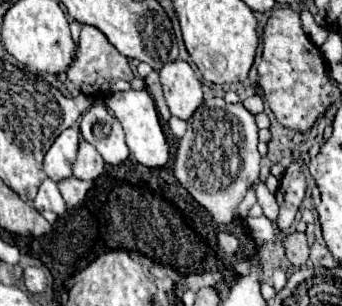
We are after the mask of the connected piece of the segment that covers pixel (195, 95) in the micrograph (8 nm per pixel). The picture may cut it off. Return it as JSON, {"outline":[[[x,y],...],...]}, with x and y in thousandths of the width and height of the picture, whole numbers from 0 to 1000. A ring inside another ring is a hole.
{"outline":[[[515,193],[509,206],[485,206],[462,245],[497,369],[509,382],[550,389],[591,337],[591,271],[573,252],[567,225],[544,199]]]}

